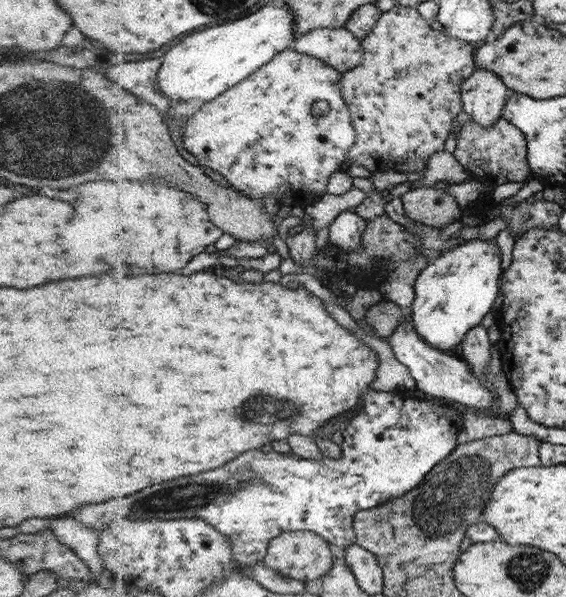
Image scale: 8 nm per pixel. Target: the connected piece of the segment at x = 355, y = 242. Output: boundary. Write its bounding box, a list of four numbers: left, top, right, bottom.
[329,209,367,253]

